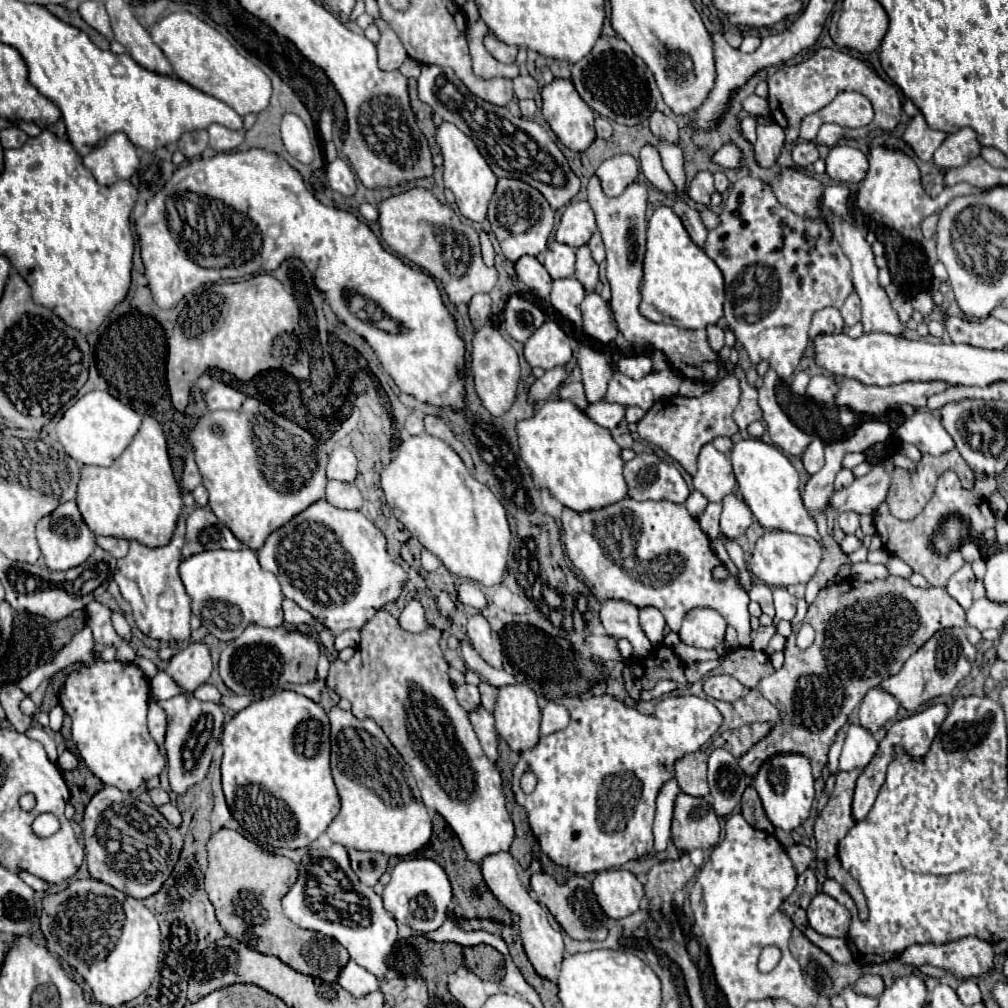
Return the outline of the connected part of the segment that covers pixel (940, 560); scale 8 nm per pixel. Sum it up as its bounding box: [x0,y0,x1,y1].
[873,472,995,586]

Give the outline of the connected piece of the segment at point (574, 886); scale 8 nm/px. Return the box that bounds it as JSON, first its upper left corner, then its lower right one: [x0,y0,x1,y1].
[531,872,609,940]

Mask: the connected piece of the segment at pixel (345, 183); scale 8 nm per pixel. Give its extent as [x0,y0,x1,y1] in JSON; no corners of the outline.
[327,158,355,196]

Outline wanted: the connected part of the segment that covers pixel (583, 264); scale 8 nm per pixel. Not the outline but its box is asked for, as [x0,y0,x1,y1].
[575,246,599,292]

